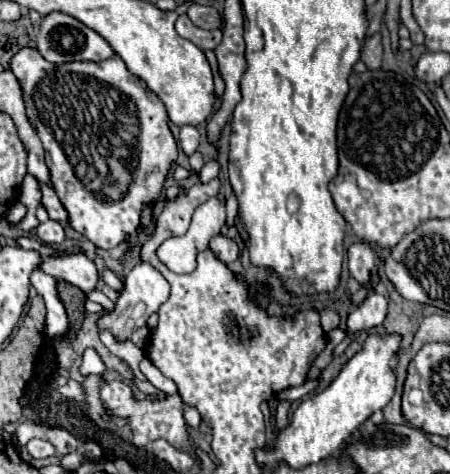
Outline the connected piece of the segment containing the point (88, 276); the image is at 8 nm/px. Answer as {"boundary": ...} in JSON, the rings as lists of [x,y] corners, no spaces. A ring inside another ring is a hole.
{"boundary":[[[19,238],[19,246],[27,250],[39,250],[43,256],[41,270],[57,280],[65,280],[83,292],[95,290],[99,282],[97,266],[87,256],[65,256],[57,248],[45,246],[33,238]]]}

